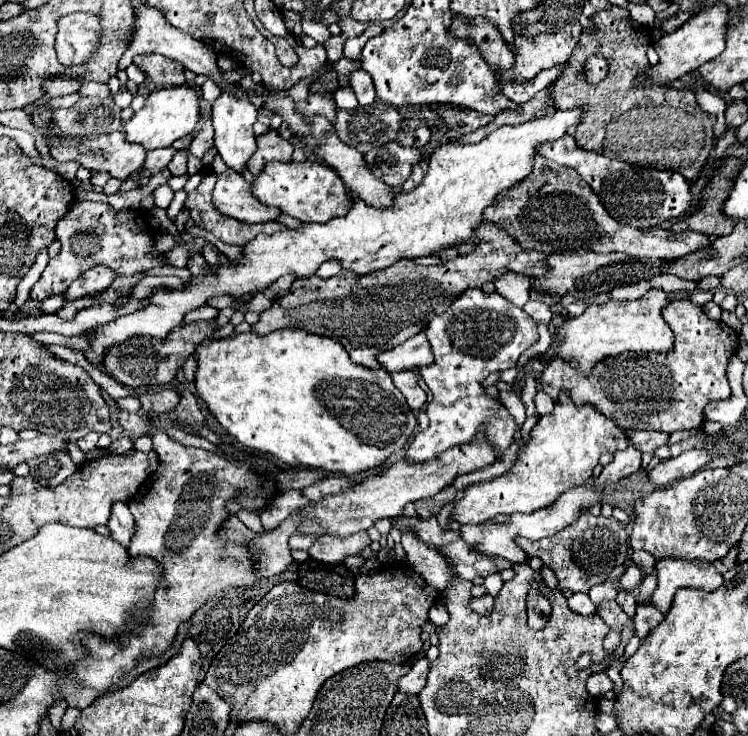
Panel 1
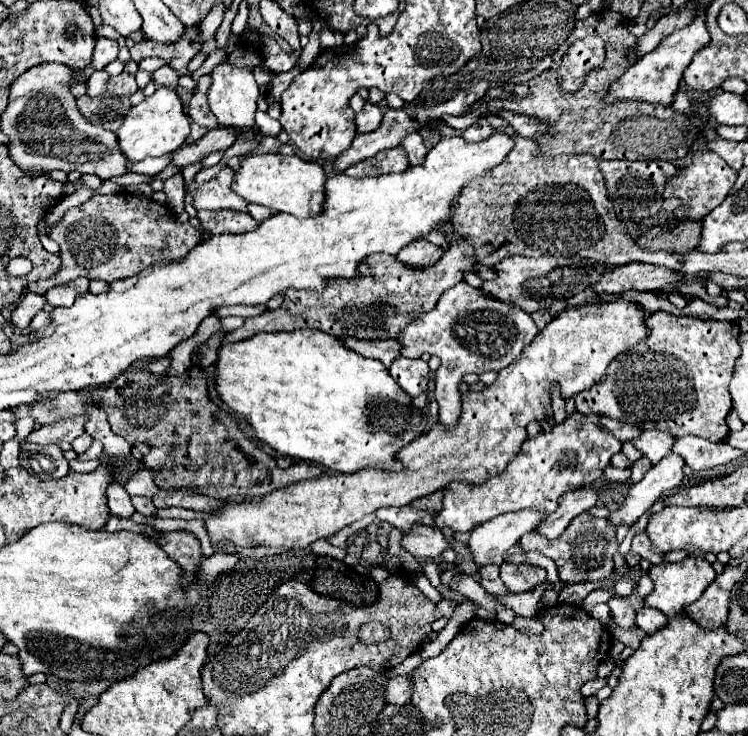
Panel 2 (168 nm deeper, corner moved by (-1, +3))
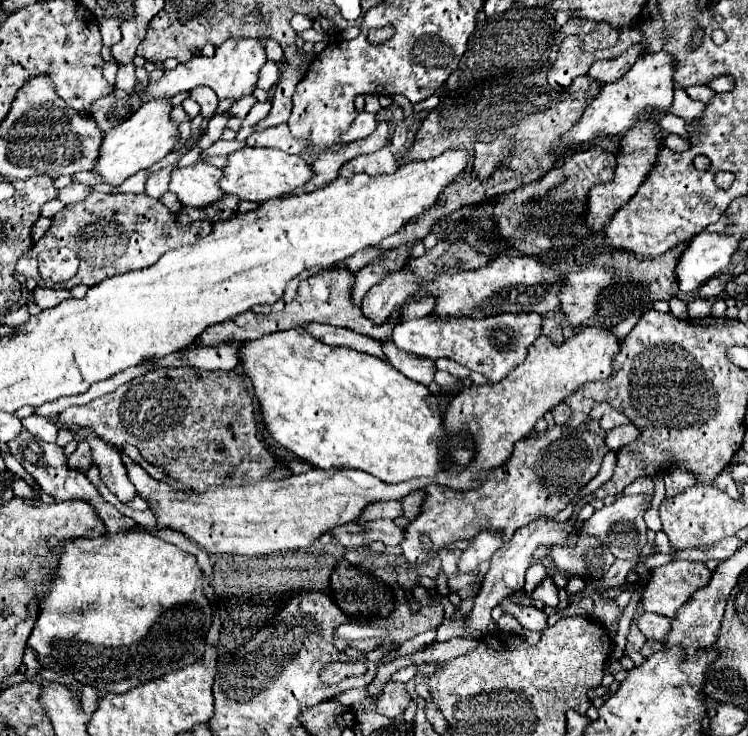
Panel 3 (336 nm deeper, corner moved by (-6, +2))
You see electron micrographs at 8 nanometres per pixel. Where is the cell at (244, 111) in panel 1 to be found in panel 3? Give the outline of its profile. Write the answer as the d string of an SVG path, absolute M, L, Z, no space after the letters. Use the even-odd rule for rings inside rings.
M228 40L226 44L222 44L216 54L212 58L206 56L196 56L186 64L178 64L174 70L166 70L164 76L158 82L150 82L146 92L140 92L140 86L134 88L134 92L140 94L142 102L154 100L154 98L172 98L178 92L188 92L200 84L210 86L218 100L230 98L230 100L240 100L244 96L254 94L256 90L256 82L258 82L258 72L260 68L266 64L266 54L262 48L262 42L256 40Z

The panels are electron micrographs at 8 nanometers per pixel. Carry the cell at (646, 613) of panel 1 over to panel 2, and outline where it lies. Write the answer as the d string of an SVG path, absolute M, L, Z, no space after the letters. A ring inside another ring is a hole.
M643 607L637 611L637 627L643 629L647 635L663 629L663 625L667 625L667 617L659 609Z

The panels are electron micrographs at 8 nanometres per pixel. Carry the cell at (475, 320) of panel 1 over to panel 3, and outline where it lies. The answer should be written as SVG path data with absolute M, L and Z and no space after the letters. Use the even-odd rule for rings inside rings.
M518 312L518 314L498 314L498 316L486 316L486 318L454 318L446 316L440 318L436 314L418 318L418 320L406 320L394 326L392 342L410 354L422 356L422 358L450 358L458 364L468 366L474 372L484 374L488 380L498 382L512 372L518 364L524 362L528 348L536 342L540 336L540 322L542 316L536 312Z

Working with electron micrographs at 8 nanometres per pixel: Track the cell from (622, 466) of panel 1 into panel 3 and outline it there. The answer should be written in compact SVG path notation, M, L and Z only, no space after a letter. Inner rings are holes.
M542 516L542 518L534 520L532 524L528 524L524 528L518 528L514 532L512 540L500 552L496 552L496 556L490 560L488 576L484 576L484 580L482 580L482 588L480 588L480 592L476 596L476 604L472 608L472 614L466 618L466 626L470 630L488 632L492 628L490 610L494 606L498 606L498 602L504 600L504 596L512 596L516 590L522 590L524 588L524 572L530 566L530 560L532 560L532 554L536 552L536 548L542 546L542 544L544 546L554 546L554 544L566 546L570 542L570 538L572 538L574 524L576 524L576 516L570 516L564 522L556 522L554 518Z

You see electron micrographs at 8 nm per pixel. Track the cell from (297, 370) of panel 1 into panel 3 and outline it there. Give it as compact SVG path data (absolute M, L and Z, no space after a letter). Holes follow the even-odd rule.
M294 328L294 330L276 332L276 334L266 334L266 336L258 338L258 340L246 340L240 346L238 358L240 358L244 374L250 378L250 382L254 386L254 394L256 394L256 398L260 402L264 424L266 424L268 432L272 434L272 438L276 442L280 442L286 450L294 452L298 458L310 462L316 468L324 468L324 470L328 470L328 468L356 468L356 470L364 470L364 472L380 478L382 482L390 482L392 484L392 482L404 482L404 480L416 478L416 476L434 476L442 468L442 464L446 464L446 462L452 462L452 470L460 470L472 458L472 440L470 440L470 436L466 432L458 432L458 434L452 434L452 436L444 434L442 416L440 416L440 408L438 408L436 398L432 396L432 410L430 410L430 404L428 404L430 390L426 386L422 386L422 384L414 384L412 380L402 376L392 364L388 364L382 358L370 356L370 354L362 354L362 352L356 352L356 350L350 350L350 348L342 348L342 346L328 346L328 344L320 342L318 338L314 338L312 334L308 334L304 328Z

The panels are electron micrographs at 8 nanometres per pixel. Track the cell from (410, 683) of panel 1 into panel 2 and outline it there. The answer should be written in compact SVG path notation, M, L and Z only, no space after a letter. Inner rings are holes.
M403 675L403 677L395 677L387 683L387 691L385 691L385 705L405 705L411 699L411 681Z

